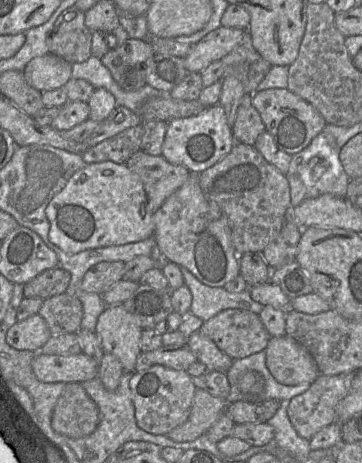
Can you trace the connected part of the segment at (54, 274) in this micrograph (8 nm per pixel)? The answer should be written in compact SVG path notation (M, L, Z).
M57 266L47 269L24 284L23 295L26 298L47 299L65 293L71 280L70 273Z

